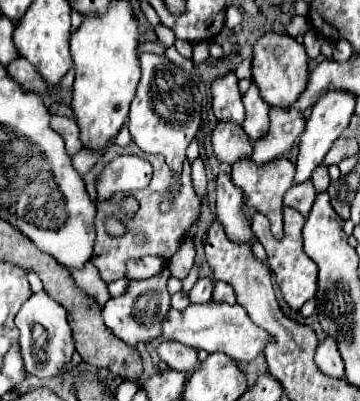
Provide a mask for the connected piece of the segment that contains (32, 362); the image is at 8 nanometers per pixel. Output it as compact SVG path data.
M36 292L22 306L16 316L16 326L20 330L20 352L24 358L24 368L32 376L38 378L54 378L64 372L64 368L72 362L74 342L72 330L66 320L66 310L52 300L46 292Z

